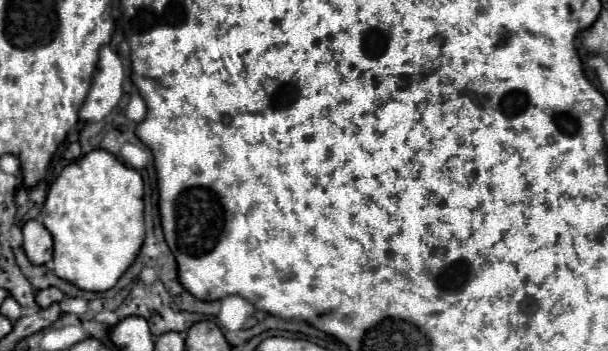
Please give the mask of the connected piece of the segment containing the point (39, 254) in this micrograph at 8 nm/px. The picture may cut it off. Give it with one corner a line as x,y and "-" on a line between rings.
39,220
23,224
23,250
33,264
45,264
53,256
53,238

